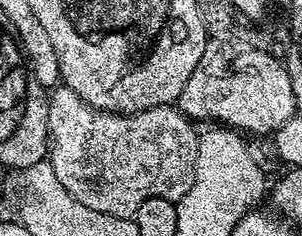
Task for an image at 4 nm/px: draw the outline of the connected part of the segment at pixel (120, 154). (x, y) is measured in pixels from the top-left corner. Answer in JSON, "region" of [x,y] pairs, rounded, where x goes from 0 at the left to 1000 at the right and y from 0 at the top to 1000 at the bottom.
{"region":[[[212,356],[169,398],[159,682],[225,831],[265,847],[278,881],[344,898],[344,915],[440,924],[477,847],[540,839],[586,864],[636,797],[659,555],[573,445],[507,449],[407,492],[285,445]]]}

